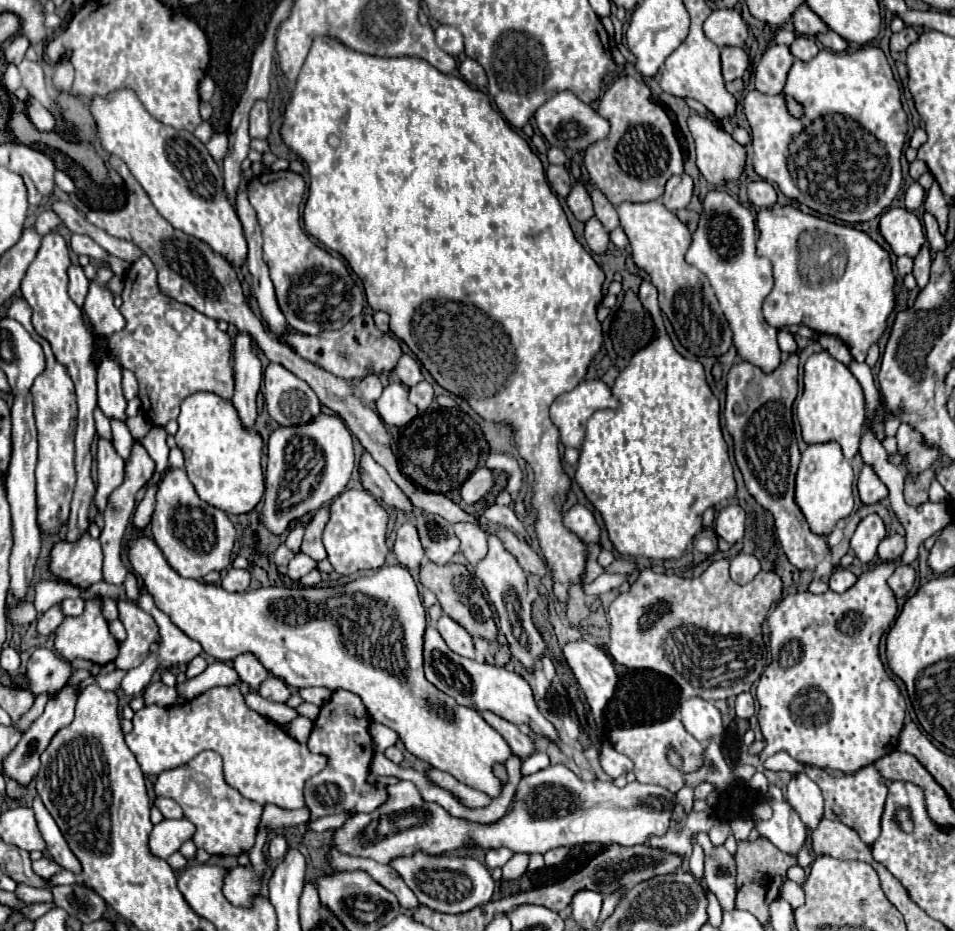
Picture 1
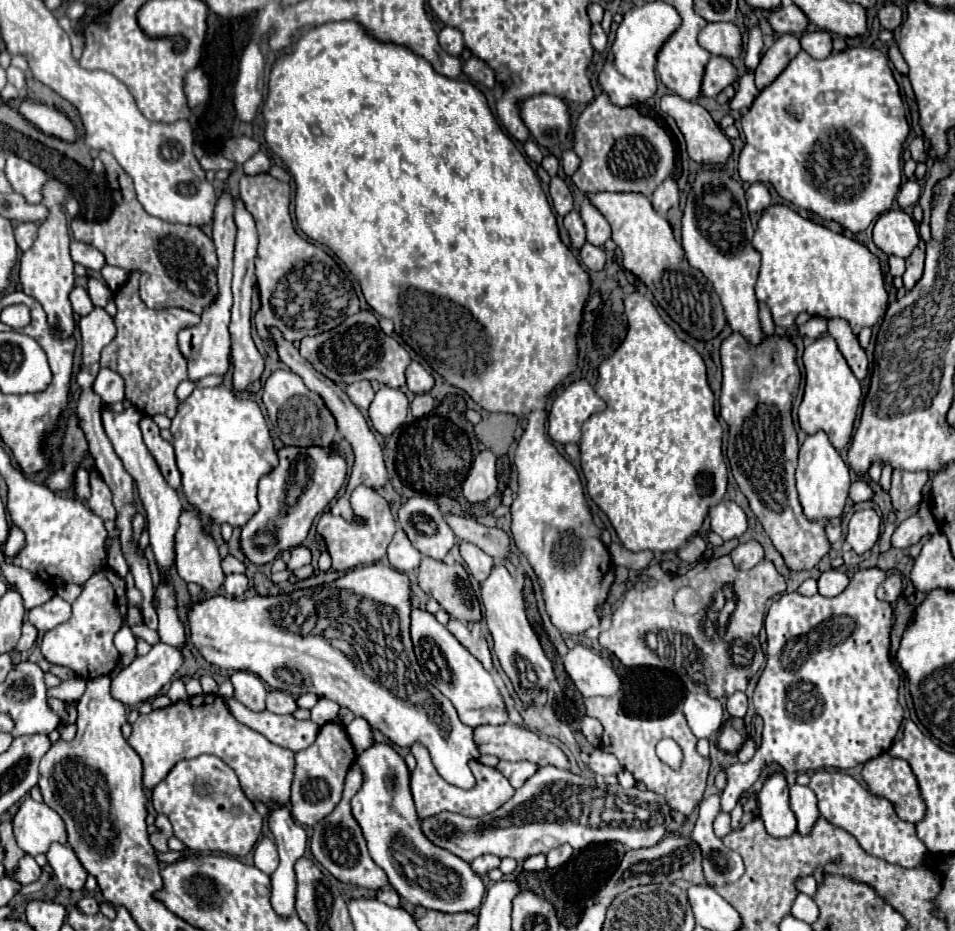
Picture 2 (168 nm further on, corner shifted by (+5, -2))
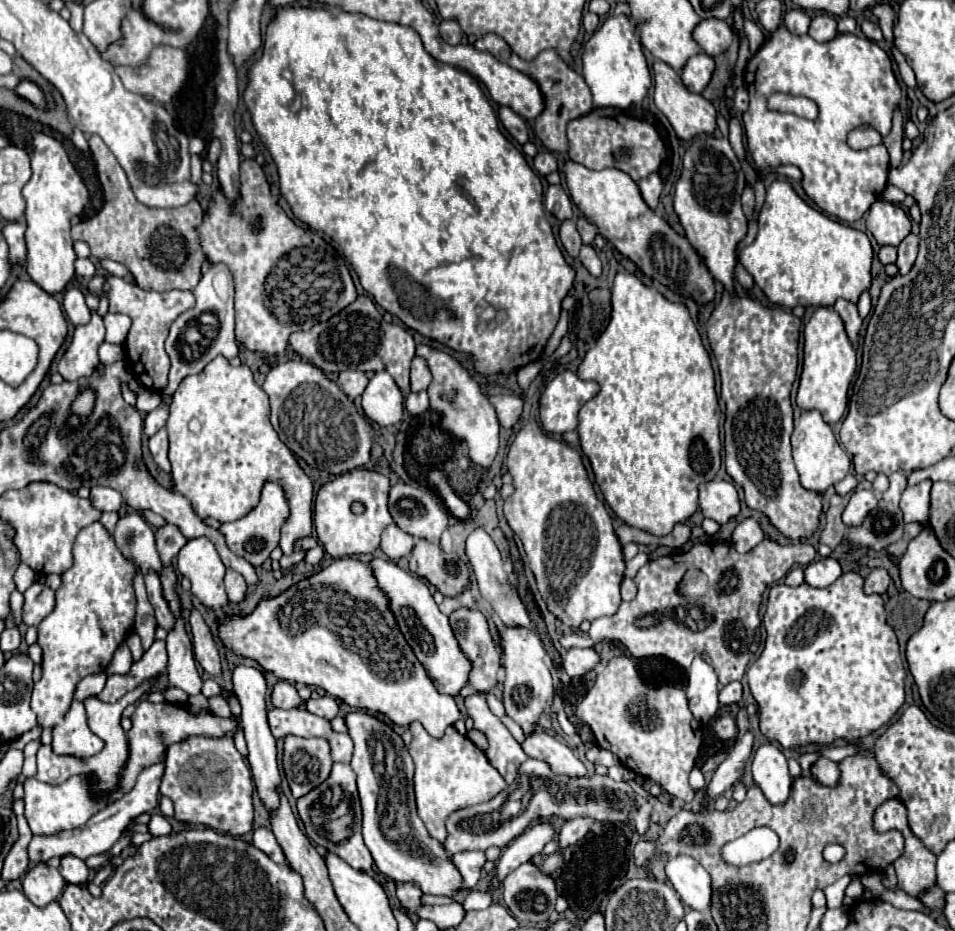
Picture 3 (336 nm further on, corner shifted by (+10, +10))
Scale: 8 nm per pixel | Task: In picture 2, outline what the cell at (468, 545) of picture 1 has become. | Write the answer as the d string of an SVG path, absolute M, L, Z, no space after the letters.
M460 542L460 556L464 558L464 562L468 564L468 570L470 570L470 574L478 580L478 582L482 582L488 574L490 574L490 570L492 570L492 566L494 566L494 558L492 556L488 556L486 552L482 552L478 546L474 546L474 544L470 544L470 542Z

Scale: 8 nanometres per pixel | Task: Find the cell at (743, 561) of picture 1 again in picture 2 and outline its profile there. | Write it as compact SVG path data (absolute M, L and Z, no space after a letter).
M750 540L746 544L740 544L736 550L732 550L730 556L732 556L734 568L750 570L764 558L764 552L762 552L762 546L756 540Z

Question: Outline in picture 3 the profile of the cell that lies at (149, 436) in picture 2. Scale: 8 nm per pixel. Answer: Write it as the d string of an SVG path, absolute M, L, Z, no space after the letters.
M161 428L155 436L149 438L149 450L151 450L151 456L153 460L157 462L157 466L163 470L163 472L171 472L171 464L169 464L169 458L167 458L167 430Z

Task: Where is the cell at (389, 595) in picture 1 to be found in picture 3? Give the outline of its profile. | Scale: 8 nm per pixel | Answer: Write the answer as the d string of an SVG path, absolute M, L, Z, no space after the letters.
M335 560L277 598L261 600L253 614L221 620L219 636L235 654L259 662L281 680L319 686L351 708L385 714L399 726L419 720L431 736L441 738L447 726L463 718L453 696L437 692L429 680L399 632L369 564L361 560Z

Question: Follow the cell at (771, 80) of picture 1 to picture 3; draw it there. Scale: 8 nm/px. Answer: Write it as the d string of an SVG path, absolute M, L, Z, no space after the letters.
M789 10L783 18L785 26L789 28L789 32L793 34L805 34L809 30L809 24L811 24L811 16L805 12L805 10Z

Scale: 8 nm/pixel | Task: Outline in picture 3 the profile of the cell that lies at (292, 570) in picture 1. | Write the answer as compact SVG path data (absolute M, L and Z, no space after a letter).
M217 356L213 362L205 366L203 372L187 376L173 394L169 406L167 432L175 488L193 504L197 516L211 516L219 522L239 520L259 504L265 482L275 482L283 488L289 504L289 516L281 526L279 540L279 548L283 550L283 554L291 554L295 540L309 536L313 532L313 480L307 476L307 472L299 466L293 452L289 452L289 448L279 440L277 432L273 430L269 422L269 398L263 392L263 388L255 382L249 366L231 366L225 356Z

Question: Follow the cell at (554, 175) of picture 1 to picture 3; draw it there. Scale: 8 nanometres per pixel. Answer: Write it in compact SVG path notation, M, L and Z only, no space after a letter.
M549 186L545 192L544 205L557 220L571 220L573 216L573 204L569 194L561 186Z

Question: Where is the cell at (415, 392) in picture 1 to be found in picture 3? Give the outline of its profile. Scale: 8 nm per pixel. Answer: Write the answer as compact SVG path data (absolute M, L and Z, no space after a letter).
M411 392L405 400L405 408L411 416L419 416L423 412L429 410L429 398L427 398L427 392Z

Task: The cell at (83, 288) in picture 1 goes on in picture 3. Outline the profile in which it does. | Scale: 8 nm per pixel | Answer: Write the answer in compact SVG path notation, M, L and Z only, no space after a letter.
M69 288L63 298L63 308L73 326L87 324L91 320L91 310L85 304L85 296L79 288Z

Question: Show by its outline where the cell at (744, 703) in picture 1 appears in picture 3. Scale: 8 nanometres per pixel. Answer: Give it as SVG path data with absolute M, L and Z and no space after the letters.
M731 682L731 684L723 686L723 690L719 692L721 704L733 704L739 700L741 700L741 682Z

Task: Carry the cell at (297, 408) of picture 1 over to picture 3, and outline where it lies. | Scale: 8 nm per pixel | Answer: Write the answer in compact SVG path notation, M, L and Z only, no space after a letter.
M283 362L271 368L265 376L263 390L271 402L271 424L281 442L301 458L309 468L341 476L369 462L371 448L377 442L377 432L357 412L353 400L341 392L335 380L327 378L317 366L309 362Z

